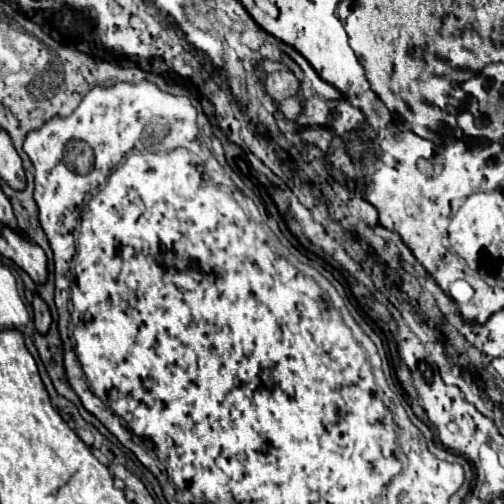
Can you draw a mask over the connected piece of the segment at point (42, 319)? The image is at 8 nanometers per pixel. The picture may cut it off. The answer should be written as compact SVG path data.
M33 292L31 306L33 306L33 322L35 322L35 328L41 334L45 334L49 330L49 324L51 324L51 314L49 314L47 304L43 302L43 298L37 292Z

